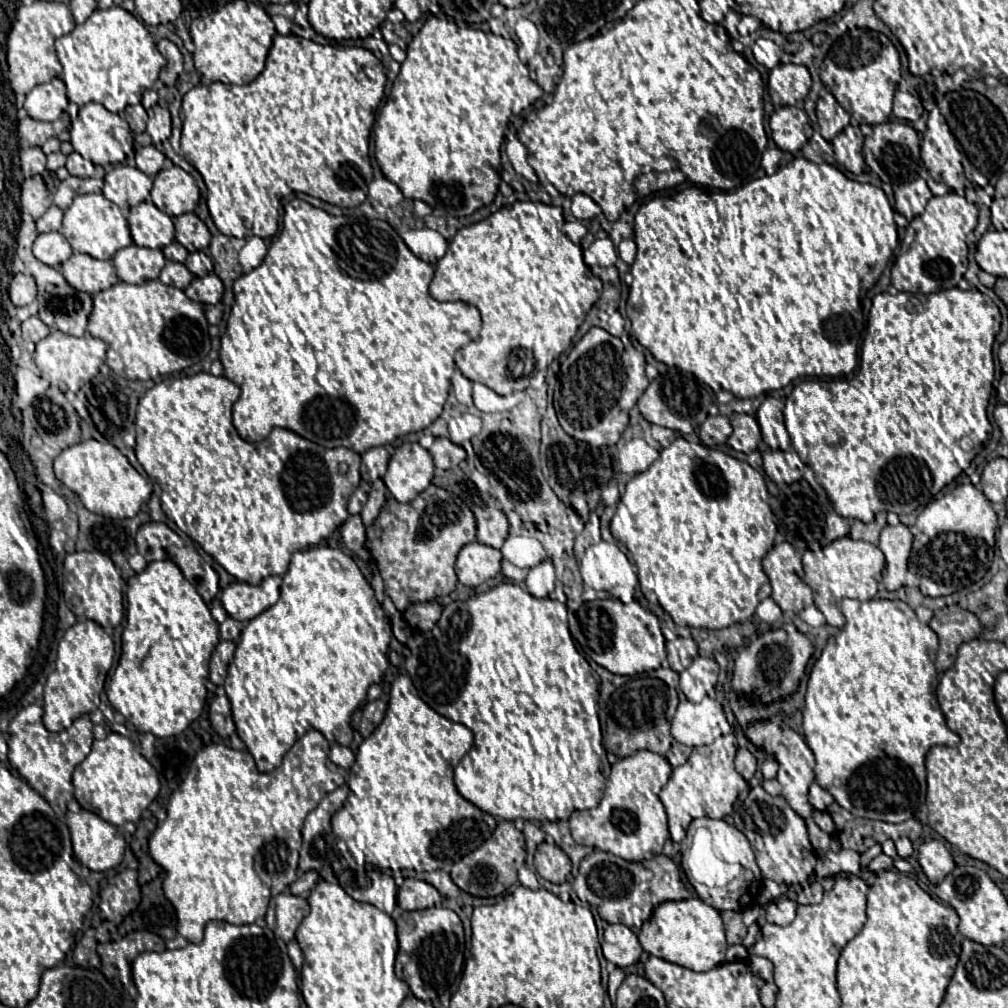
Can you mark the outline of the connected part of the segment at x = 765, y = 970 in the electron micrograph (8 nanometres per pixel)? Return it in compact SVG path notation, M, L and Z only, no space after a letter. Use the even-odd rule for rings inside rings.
M750 956L750 966L754 970L754 974L758 974L760 978L764 978L766 982L772 982L772 962L762 958L762 956Z

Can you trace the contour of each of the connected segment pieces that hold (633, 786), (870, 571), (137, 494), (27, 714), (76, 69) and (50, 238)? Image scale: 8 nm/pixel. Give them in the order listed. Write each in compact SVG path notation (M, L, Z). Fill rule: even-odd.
M638 750L612 764L612 772L606 780L604 798L592 810L574 810L570 816L572 838L590 848L612 852L624 860L640 862L650 860L662 852L668 840L668 822L658 792L668 782L672 768L668 760L650 750Z
M848 536L834 540L830 546L822 548L818 554L812 550L806 552L804 558L804 582L814 592L814 604L824 614L826 622L830 626L843 628L845 618L840 612L842 598L858 598L858 600L870 600L878 592L878 582L882 578L884 568L884 554L878 546L864 542L864 540L852 540Z
M84 440L62 450L54 460L54 474L64 486L80 496L86 510L108 518L136 516L140 506L146 504L152 494L152 484L138 474L128 458L110 442L102 444L98 440Z
M30 704L22 708L8 726L8 762L18 770L18 774L48 802L60 802L60 808L66 810L66 802L72 800L72 772L76 764L80 764L90 753L93 736L93 723L87 716L80 717L60 734L50 734L42 724L42 708L38 704ZM66 792L64 798L60 794Z
M112 6L110 10L96 8L84 24L78 24L70 34L56 40L56 54L60 64L64 66L62 82L68 88L68 100L78 106L84 106L88 102L100 102L110 112L122 112L130 104L140 104L142 94L152 88L152 84L158 80L162 66L166 64L146 26L122 6Z
M50 232L50 234L38 234L38 238L34 240L32 252L40 262L48 266L58 266L66 258L70 258L72 248L60 232Z

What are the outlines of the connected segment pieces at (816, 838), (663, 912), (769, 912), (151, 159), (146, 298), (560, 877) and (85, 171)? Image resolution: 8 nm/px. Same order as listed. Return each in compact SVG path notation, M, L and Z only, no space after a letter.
M812 818L806 820L806 826L808 826L808 834L810 834L810 842L812 842L814 850L816 850L818 854L828 852L828 850L830 850L830 836L828 836L826 832L822 832Z
M700 898L668 900L658 904L652 916L642 924L638 940L648 954L696 972L706 972L722 964L728 948L720 912L702 902Z
M778 898L766 906L766 920L778 926L788 926L796 916L796 902L790 898Z
M146 146L136 152L136 166L150 178L162 170L162 164L164 164L164 154L154 146Z
M148 280L140 286L118 282L110 290L102 290L94 294L94 306L88 318L86 328L94 338L100 338L108 344L106 364L122 378L128 380L150 380L164 374L172 374L176 370L188 368L200 360L204 360L210 352L210 336L208 322L200 302L190 300L180 288L166 286L160 280Z
M542 842L534 854L534 866L542 878L546 878L554 884L562 884L566 880L566 876L570 874L572 862L560 846Z
M72 152L68 156L68 162L66 162L66 168L72 176L78 176L78 178L86 178L86 176L94 176L94 164L86 158L82 158L78 152Z

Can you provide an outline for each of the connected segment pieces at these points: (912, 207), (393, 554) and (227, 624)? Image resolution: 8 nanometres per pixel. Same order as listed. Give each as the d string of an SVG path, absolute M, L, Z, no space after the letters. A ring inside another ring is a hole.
M918 178L912 182L895 185L895 210L904 214L907 220L921 215L925 211L928 200L933 196L926 181Z
M430 484L408 504L388 498L366 534L386 594L398 610L406 610L418 602L446 598L456 590L456 554L464 544L476 540L476 520L456 494Z
M226 618L220 624L220 638L222 640L230 640L230 642L238 642L240 640L240 632L242 632L242 622L234 620L234 618Z

